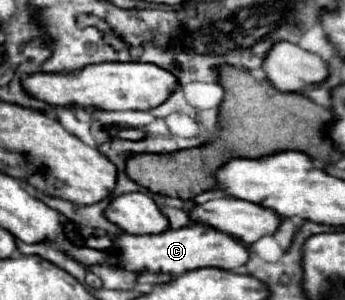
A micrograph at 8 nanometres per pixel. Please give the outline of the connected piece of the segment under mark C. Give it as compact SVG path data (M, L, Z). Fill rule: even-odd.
M192 224L178 230L166 230L162 234L150 234L150 236L132 236L122 234L114 236L114 250L118 254L118 260L128 270L146 270L146 272L172 272L174 276L182 276L184 272L196 270L196 268L222 268L222 270L238 270L248 262L248 244L238 240L236 236L230 236L222 230L216 230L212 226L204 224Z

